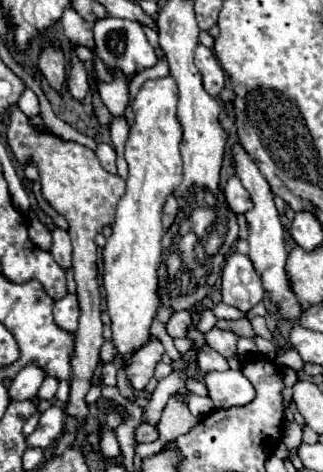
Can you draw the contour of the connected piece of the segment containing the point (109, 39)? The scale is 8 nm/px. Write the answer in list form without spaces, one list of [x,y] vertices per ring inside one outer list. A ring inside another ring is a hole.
[[[105,17],[95,21],[93,31],[97,57],[101,57],[105,65],[119,67],[127,77],[133,77],[139,69],[153,67],[157,63],[157,55],[139,23]]]

